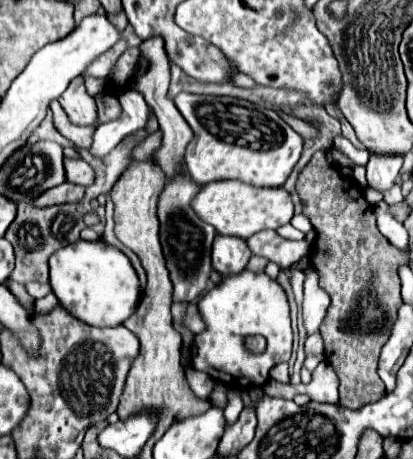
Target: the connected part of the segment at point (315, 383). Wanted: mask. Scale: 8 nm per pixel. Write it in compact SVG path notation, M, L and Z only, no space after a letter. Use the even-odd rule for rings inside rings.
M322 361L316 371L312 373L312 381L304 387L304 393L318 403L330 403L330 405L340 405L340 397L338 397L338 375L332 369L332 365L328 365L326 361Z

